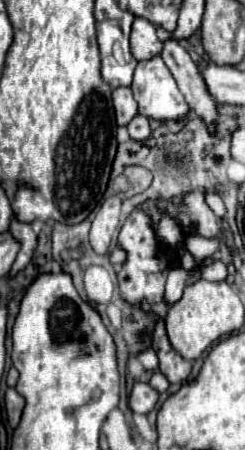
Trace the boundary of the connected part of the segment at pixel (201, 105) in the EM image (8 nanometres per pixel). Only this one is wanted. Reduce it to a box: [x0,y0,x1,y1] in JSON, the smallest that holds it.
[161,37,219,127]

